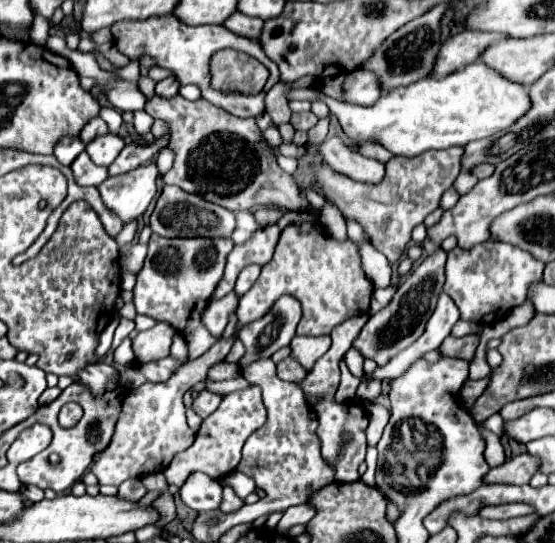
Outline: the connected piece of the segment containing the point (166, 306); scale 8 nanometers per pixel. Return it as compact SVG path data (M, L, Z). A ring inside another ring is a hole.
M152 234L148 242L148 256L144 260L144 268L138 272L134 286L134 304L136 312L150 316L154 320L170 322L174 328L184 326L186 344L190 350L190 358L202 356L210 344L210 332L204 328L200 316L208 306L214 286L224 274L226 256L232 250L230 238L162 238Z

